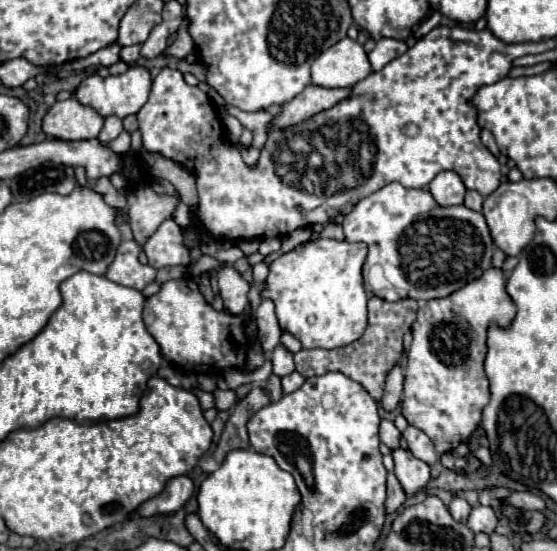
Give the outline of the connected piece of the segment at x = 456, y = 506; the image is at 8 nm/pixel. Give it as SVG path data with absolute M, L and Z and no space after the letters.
M453 497L453 501L449 503L449 513L453 515L453 519L457 519L461 523L467 521L469 511L471 511L471 505L465 499L461 499L461 497Z

